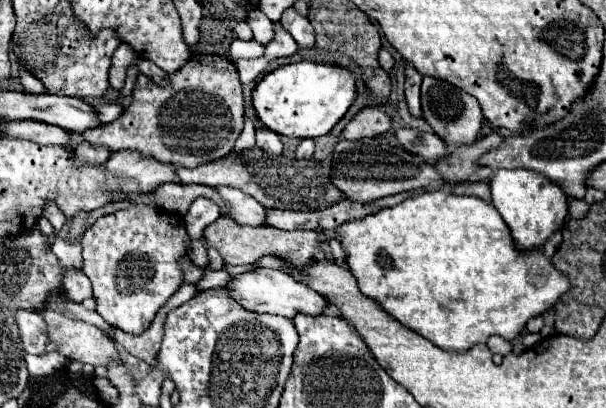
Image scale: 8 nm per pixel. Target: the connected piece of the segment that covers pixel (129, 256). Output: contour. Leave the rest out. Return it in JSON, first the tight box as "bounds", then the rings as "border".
{"bounds":[82,204,190,332],"border":[[[132,204],[124,210],[116,210],[110,216],[104,216],[94,222],[94,226],[82,236],[82,272],[90,278],[94,288],[96,312],[108,322],[116,324],[116,328],[126,332],[136,332],[136,324],[144,324],[144,330],[152,324],[158,308],[180,288],[182,270],[178,260],[186,256],[190,246],[190,238],[184,230],[184,222],[178,216],[166,214],[162,210]]]}

